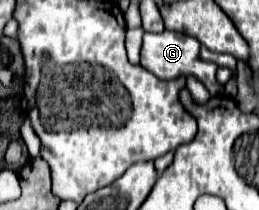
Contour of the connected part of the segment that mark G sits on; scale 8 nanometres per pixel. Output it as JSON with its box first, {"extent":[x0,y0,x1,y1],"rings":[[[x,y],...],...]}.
{"extent":[140,29,222,95],"rings":[[[168,29],[162,33],[144,33],[142,49],[140,49],[140,65],[146,71],[150,71],[152,75],[156,75],[158,79],[174,79],[178,75],[194,75],[196,79],[200,79],[206,85],[210,95],[222,93],[222,85],[216,81],[218,67],[210,61],[202,61],[198,57],[198,51],[200,51],[200,43],[186,33],[168,31]]]}

